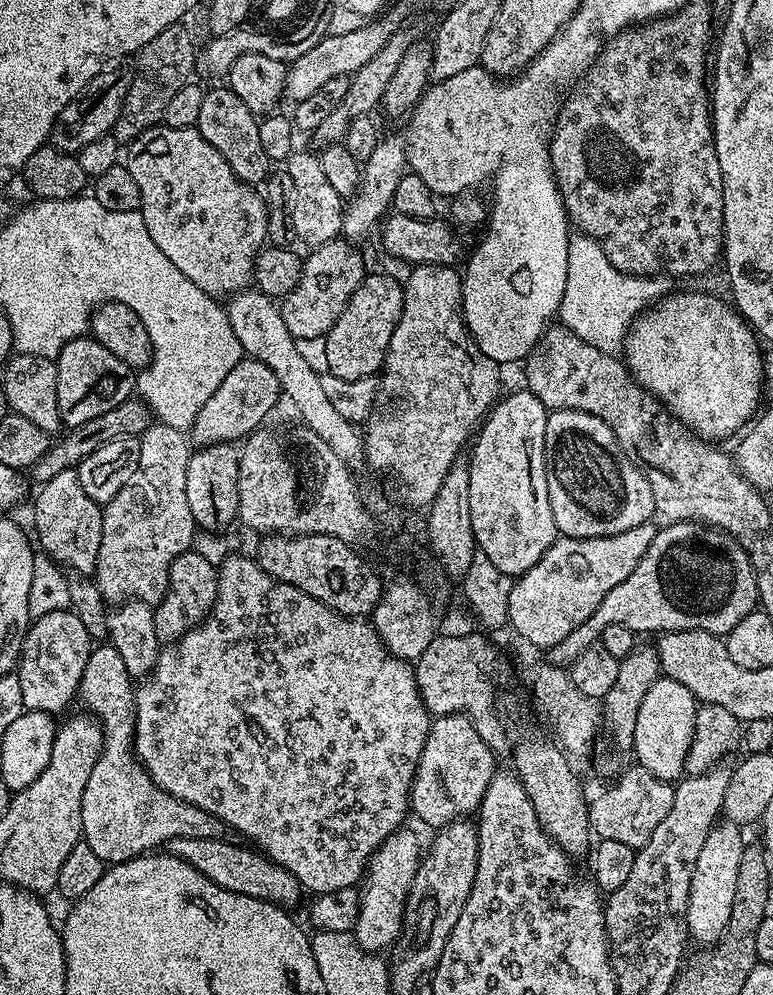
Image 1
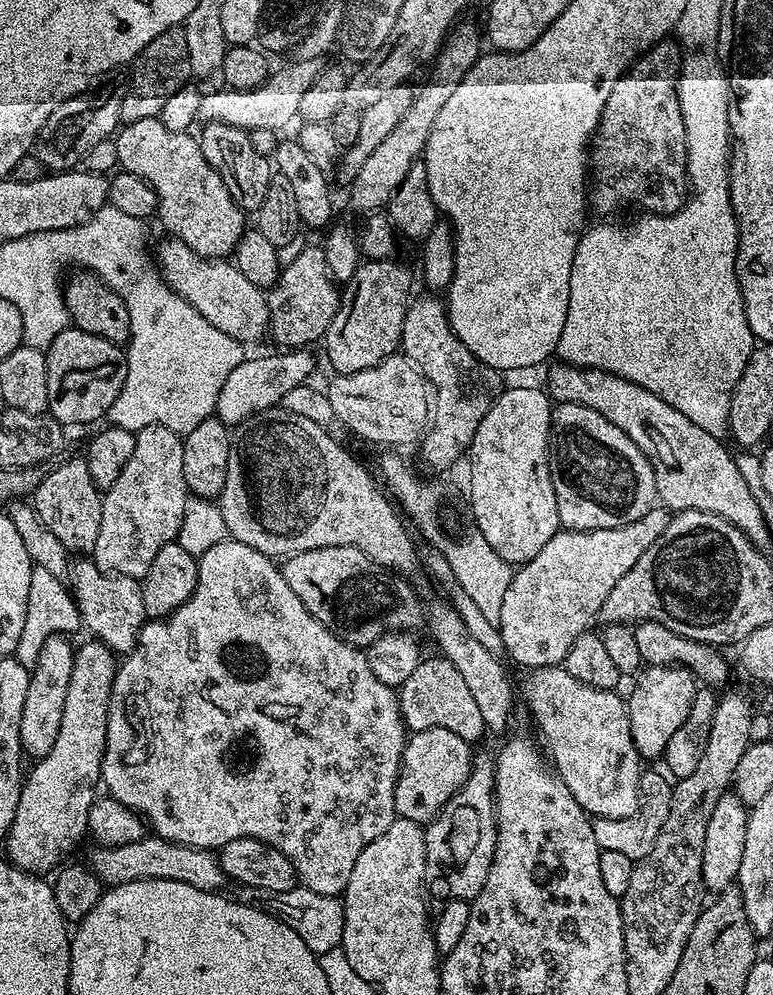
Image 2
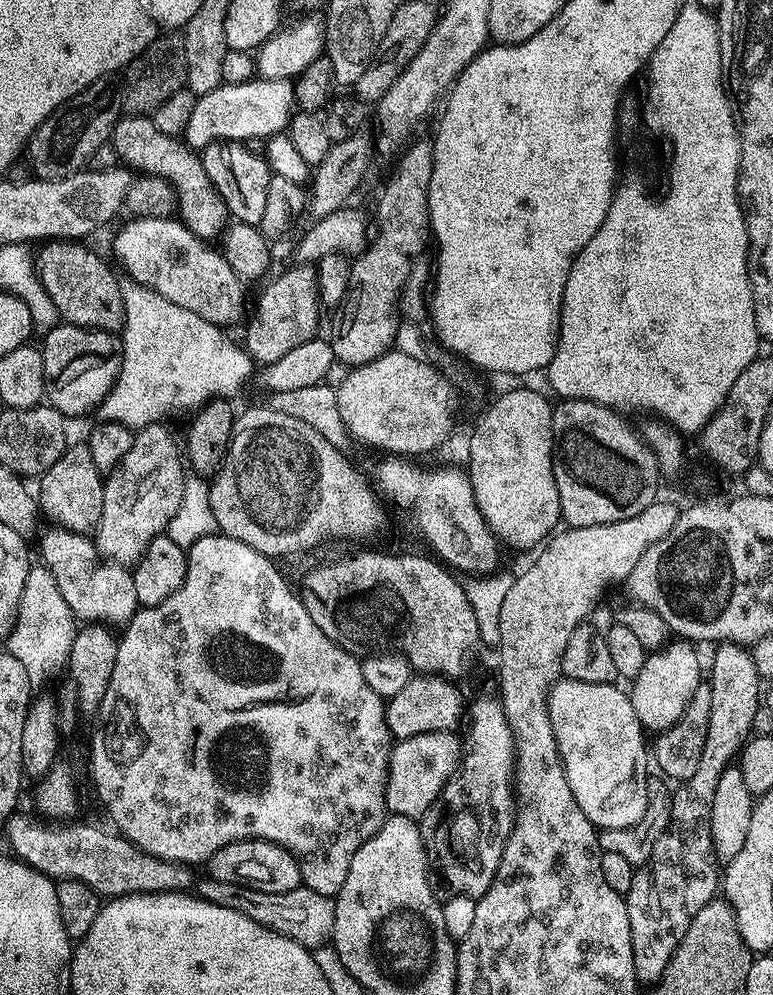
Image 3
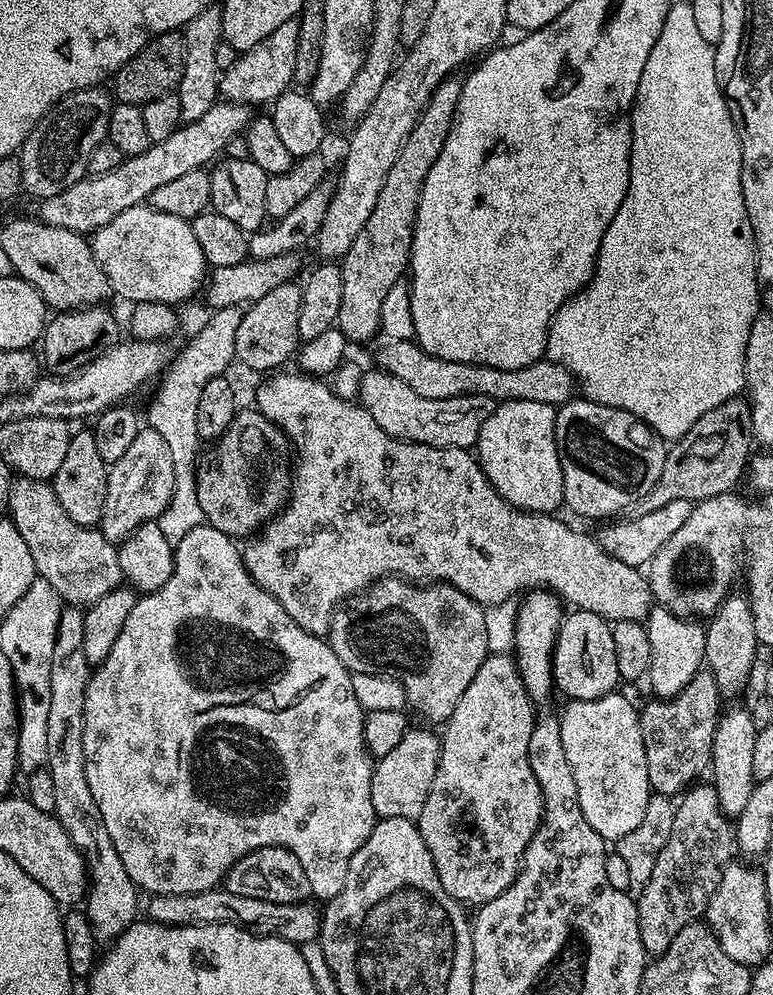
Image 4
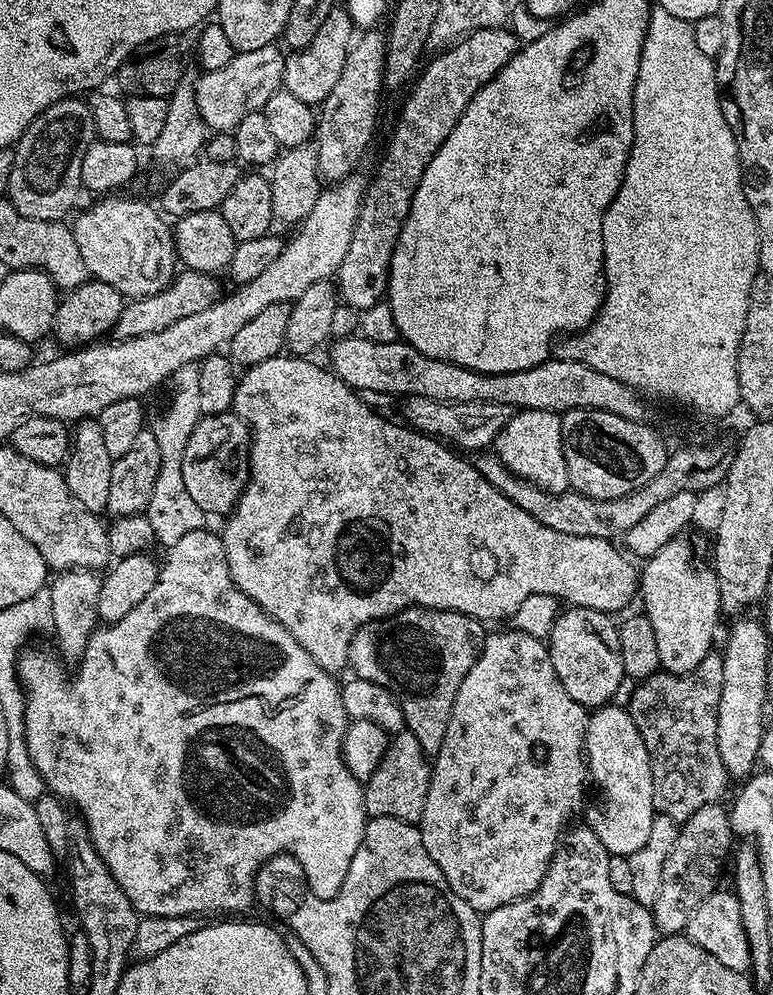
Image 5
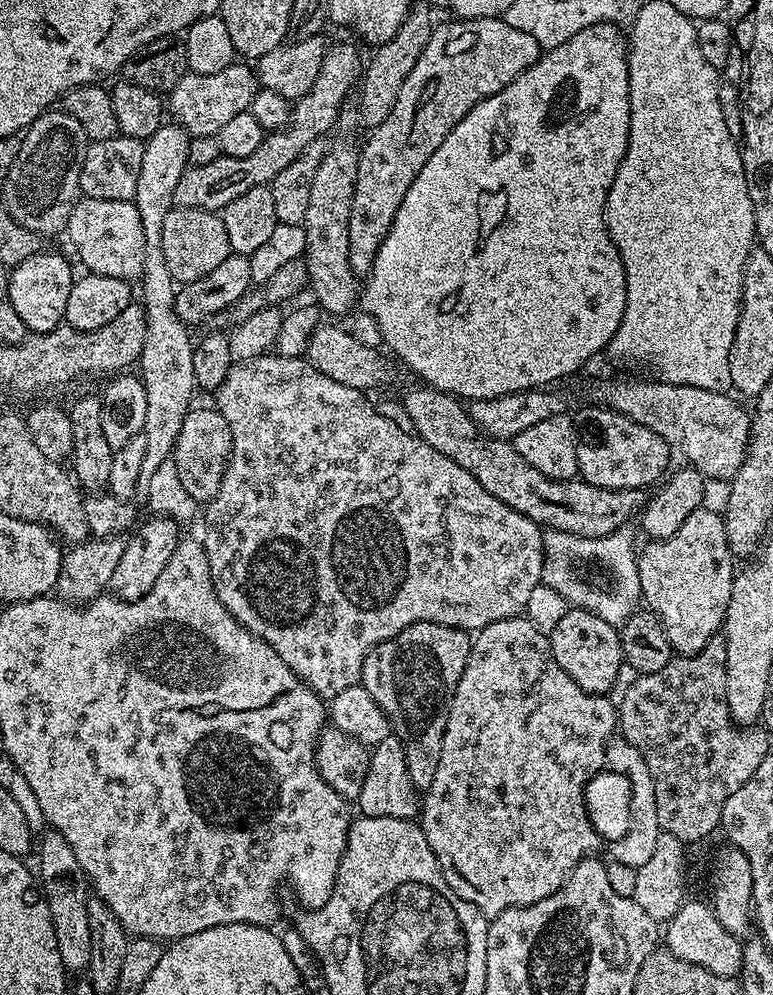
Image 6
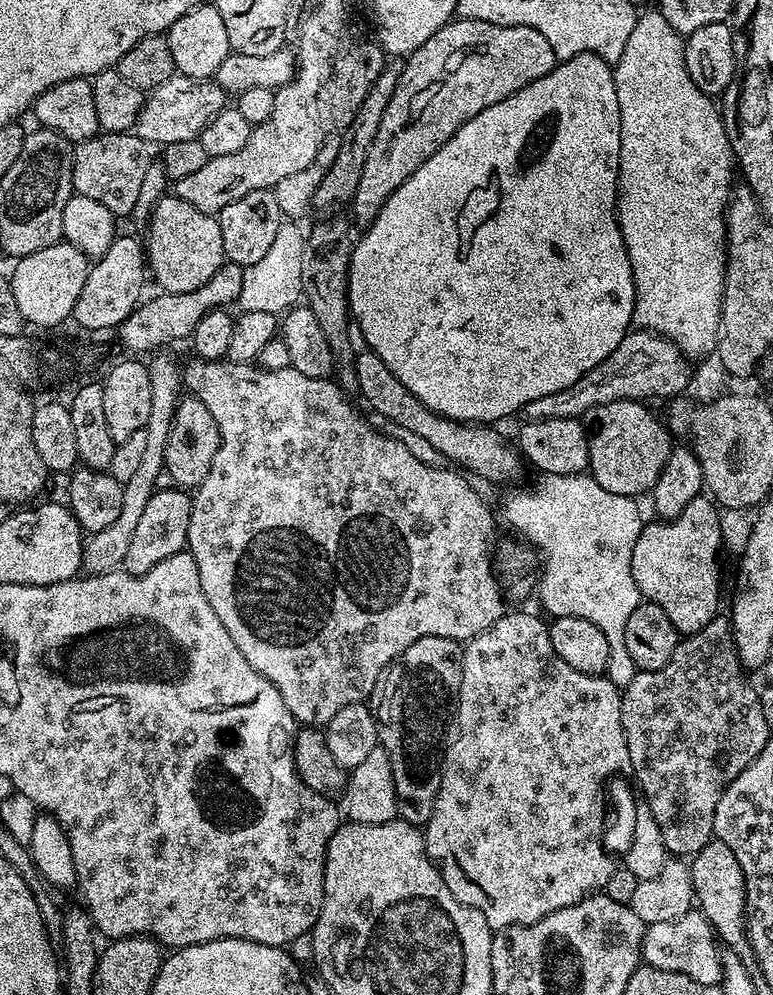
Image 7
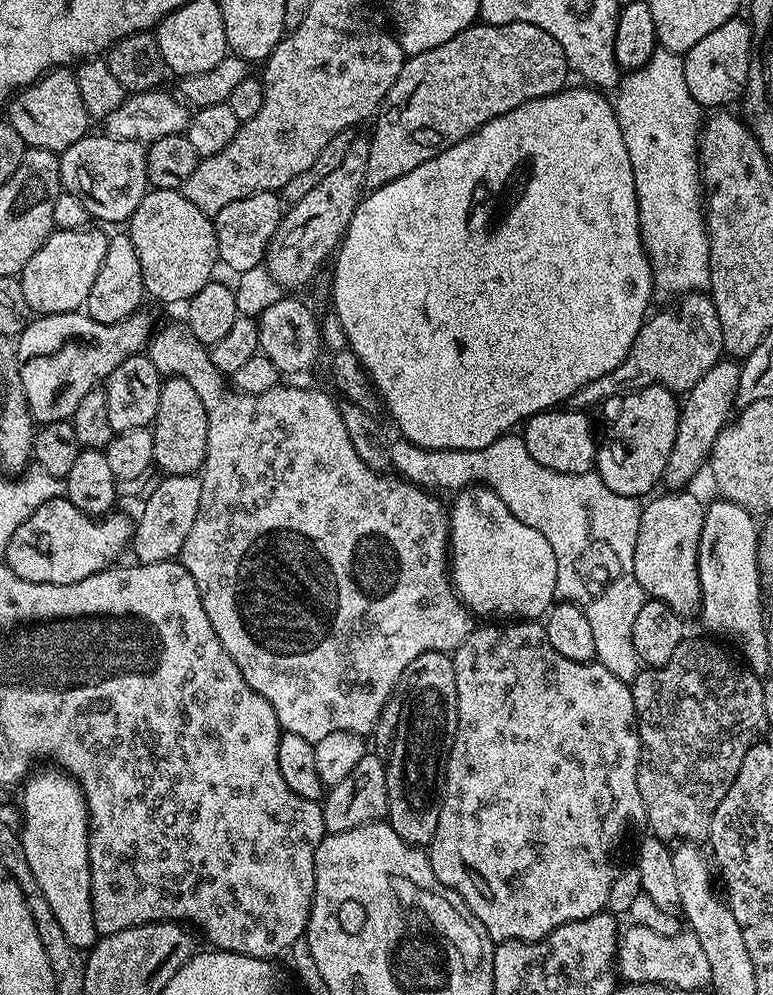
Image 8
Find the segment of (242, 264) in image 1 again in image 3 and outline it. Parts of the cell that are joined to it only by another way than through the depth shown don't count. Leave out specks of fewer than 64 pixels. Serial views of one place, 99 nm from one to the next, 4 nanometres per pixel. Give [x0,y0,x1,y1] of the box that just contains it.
[110,115,230,241]

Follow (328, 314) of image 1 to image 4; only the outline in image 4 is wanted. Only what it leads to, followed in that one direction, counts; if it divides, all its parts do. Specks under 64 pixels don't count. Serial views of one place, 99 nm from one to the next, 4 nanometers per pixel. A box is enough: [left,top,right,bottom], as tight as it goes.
[235,282,302,373]

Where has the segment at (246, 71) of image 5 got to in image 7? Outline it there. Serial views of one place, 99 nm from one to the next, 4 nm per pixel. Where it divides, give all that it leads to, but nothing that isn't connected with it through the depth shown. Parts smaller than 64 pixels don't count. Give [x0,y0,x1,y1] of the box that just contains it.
[134,74,229,146]

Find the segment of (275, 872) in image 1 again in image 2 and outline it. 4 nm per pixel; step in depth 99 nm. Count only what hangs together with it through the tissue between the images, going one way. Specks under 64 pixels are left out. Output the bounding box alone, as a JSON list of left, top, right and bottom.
[86,834,226,892]

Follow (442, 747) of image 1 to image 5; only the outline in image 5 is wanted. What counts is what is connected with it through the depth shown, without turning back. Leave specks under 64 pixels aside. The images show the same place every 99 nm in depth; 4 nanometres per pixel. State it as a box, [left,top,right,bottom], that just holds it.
[364,730,431,824]

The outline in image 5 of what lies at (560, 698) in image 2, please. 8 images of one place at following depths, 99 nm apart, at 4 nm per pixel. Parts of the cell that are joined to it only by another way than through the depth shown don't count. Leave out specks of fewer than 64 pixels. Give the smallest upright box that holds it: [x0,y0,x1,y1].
[584,702,658,857]

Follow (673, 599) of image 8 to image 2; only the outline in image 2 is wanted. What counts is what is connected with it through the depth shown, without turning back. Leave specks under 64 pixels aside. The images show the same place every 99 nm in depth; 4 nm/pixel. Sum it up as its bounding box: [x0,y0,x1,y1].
[626,666,698,761]

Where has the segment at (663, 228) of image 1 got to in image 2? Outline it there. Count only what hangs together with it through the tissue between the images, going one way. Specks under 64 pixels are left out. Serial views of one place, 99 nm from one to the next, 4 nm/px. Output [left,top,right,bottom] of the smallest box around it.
[590,42,690,214]

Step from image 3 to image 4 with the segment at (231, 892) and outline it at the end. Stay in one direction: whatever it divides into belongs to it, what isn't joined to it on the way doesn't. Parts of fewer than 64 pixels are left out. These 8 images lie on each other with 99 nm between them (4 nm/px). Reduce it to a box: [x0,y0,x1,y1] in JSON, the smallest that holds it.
[146,886,322,946]

